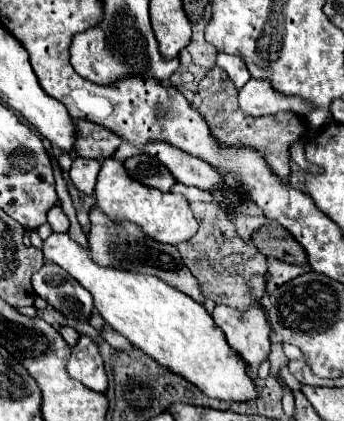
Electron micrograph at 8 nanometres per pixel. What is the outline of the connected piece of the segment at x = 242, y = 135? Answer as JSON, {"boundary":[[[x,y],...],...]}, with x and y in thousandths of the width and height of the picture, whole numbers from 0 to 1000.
{"boundary":[[[619,159],[590,183],[590,192],[578,192],[573,221],[584,230],[578,268],[602,287],[613,321],[631,330],[637,344],[747,354],[765,368],[770,387],[788,397],[788,406],[811,425],[834,425],[834,416],[840,416],[840,344],[852,335],[869,335],[869,325],[887,316],[887,292],[858,268],[828,264],[828,268],[799,268],[782,278],[712,278],[712,273],[701,273],[701,264],[689,259],[689,211],[677,207],[666,183],[637,159]]]}

